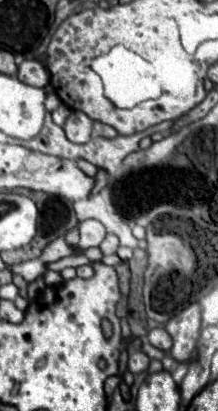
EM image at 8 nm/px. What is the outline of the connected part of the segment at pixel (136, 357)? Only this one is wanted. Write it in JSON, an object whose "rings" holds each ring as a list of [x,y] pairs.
{"rings":[[[140,349],[132,351],[130,357],[128,357],[128,369],[130,369],[130,373],[142,373],[142,371],[146,371],[148,363],[150,363],[150,357],[146,353],[142,353]]]}

